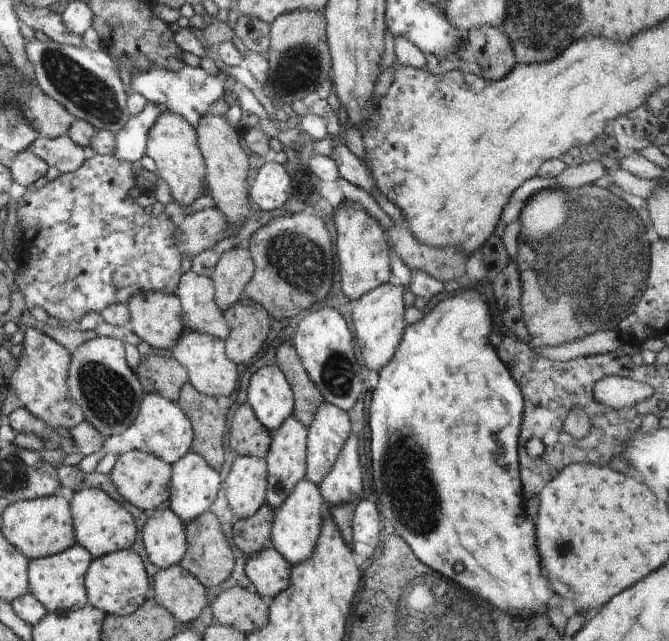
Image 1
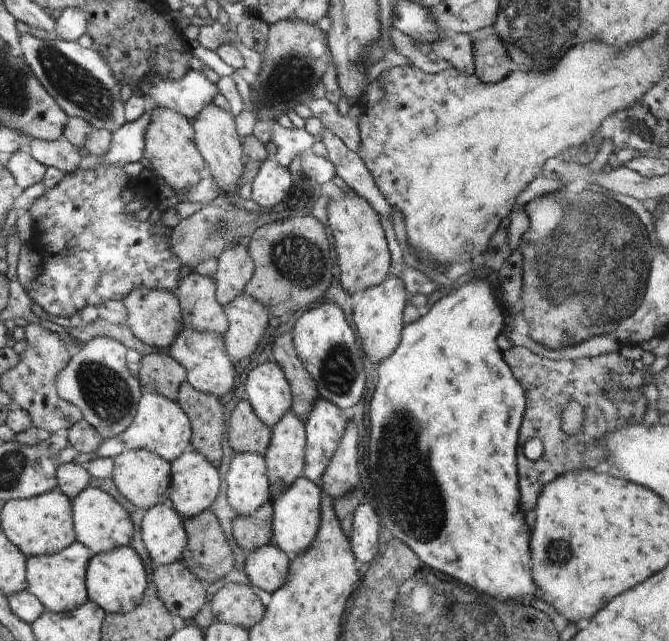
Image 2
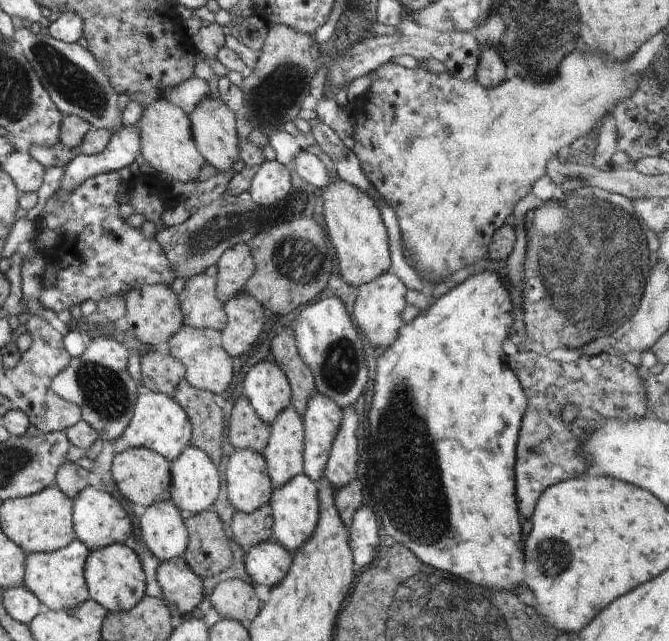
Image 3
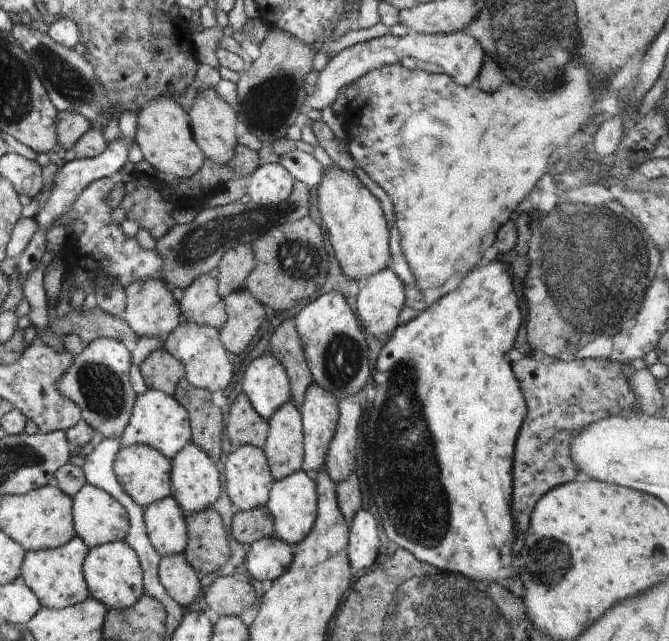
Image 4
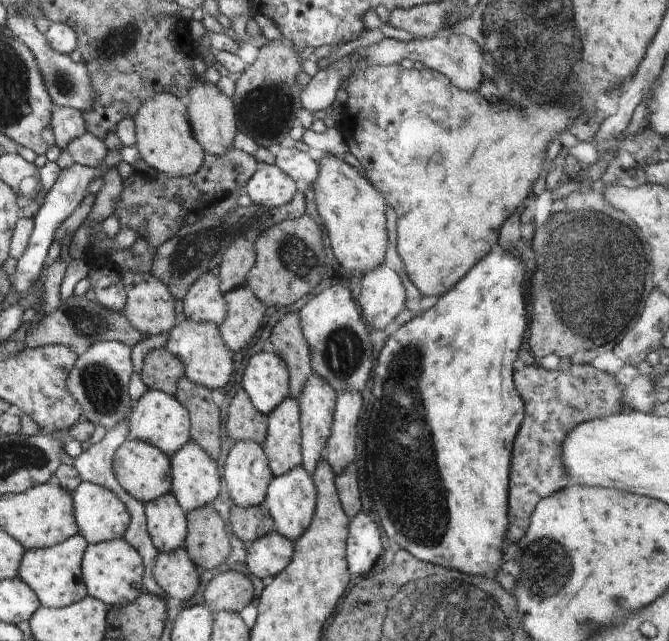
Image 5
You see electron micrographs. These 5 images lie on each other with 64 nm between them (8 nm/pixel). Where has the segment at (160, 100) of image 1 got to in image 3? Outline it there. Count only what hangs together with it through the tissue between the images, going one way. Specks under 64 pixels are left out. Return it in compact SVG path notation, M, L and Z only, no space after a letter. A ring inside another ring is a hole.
M192 76L180 84L174 86L174 88L166 88L162 92L160 99L179 106L184 112L189 115L196 110L196 106L200 102L204 102L210 97L210 88L208 88L208 82L199 78L198 76Z

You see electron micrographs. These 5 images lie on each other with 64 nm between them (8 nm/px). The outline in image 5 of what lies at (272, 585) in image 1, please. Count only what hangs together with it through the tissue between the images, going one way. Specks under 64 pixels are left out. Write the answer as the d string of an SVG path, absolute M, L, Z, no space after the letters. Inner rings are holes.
M274 530L247 545L247 567L250 574L266 578L280 574L290 564L293 542Z

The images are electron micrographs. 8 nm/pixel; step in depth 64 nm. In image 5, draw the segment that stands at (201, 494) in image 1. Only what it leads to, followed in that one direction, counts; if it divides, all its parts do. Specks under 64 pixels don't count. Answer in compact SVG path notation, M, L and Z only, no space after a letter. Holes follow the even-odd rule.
M186 442L177 453L170 457L172 471L171 493L176 497L178 504L186 514L191 510L211 505L211 502L220 492L220 476L218 466L213 458L195 442Z

